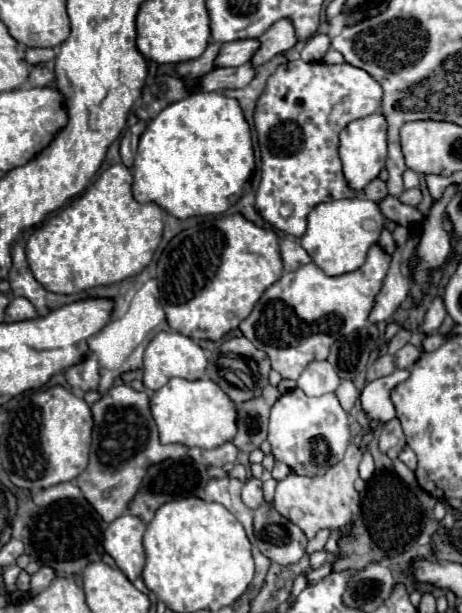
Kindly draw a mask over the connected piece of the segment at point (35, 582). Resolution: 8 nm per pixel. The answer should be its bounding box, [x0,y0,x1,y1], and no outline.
[31,567,55,595]

